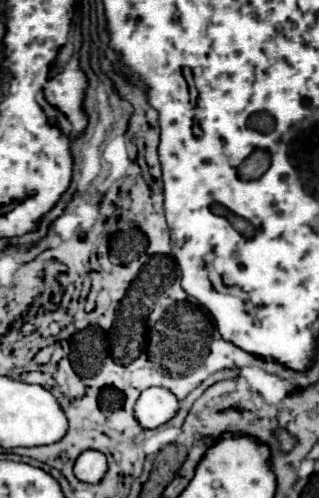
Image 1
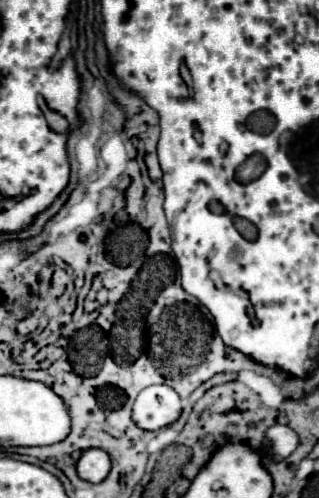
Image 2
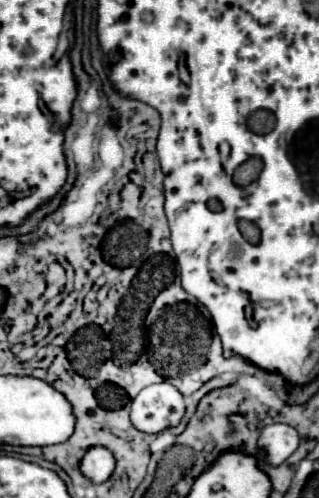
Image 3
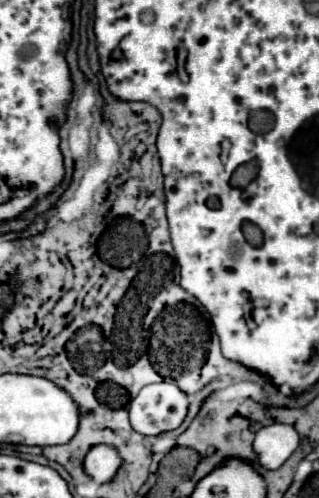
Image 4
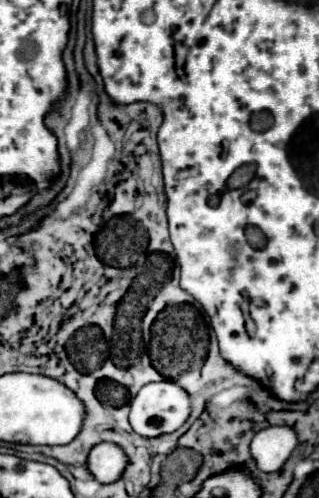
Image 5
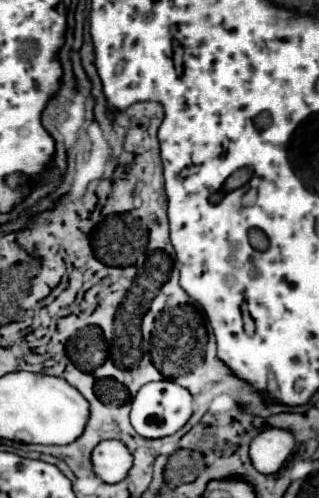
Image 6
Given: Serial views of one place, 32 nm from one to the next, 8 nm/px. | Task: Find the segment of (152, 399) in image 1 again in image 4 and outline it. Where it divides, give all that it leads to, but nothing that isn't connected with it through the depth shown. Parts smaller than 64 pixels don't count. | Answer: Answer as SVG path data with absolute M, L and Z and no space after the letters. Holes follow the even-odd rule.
M170 382L160 386L152 386L150 388L142 388L130 406L130 424L132 428L136 426L136 430L140 434L160 434L160 432L168 432L174 430L170 426L176 426L180 422L180 418L184 420L186 412L188 412L188 400L186 394L178 392L176 386L172 388Z

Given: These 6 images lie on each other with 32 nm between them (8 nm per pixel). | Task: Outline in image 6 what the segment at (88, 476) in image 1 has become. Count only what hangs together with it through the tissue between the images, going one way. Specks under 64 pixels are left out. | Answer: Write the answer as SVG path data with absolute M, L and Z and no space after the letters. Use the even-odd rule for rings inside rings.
M104 440L92 450L92 470L94 474L108 482L120 482L128 474L128 468L132 466L132 456L120 440Z

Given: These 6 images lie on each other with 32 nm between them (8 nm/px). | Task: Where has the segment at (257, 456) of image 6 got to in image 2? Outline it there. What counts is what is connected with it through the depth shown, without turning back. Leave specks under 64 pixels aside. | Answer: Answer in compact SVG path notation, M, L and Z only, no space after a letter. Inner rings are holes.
M280 424L268 430L268 440L276 458L286 458L298 446L298 436L288 426L280 426Z

